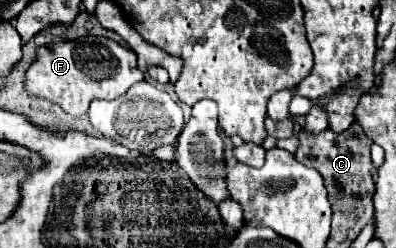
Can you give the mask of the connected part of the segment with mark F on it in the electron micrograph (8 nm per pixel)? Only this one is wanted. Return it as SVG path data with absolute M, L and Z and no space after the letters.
M57 38L55 42L45 44L37 50L37 58L31 62L23 78L23 88L31 96L61 106L69 116L83 116L91 100L113 100L125 94L129 86L143 80L145 76L137 70L135 52L111 38Z

